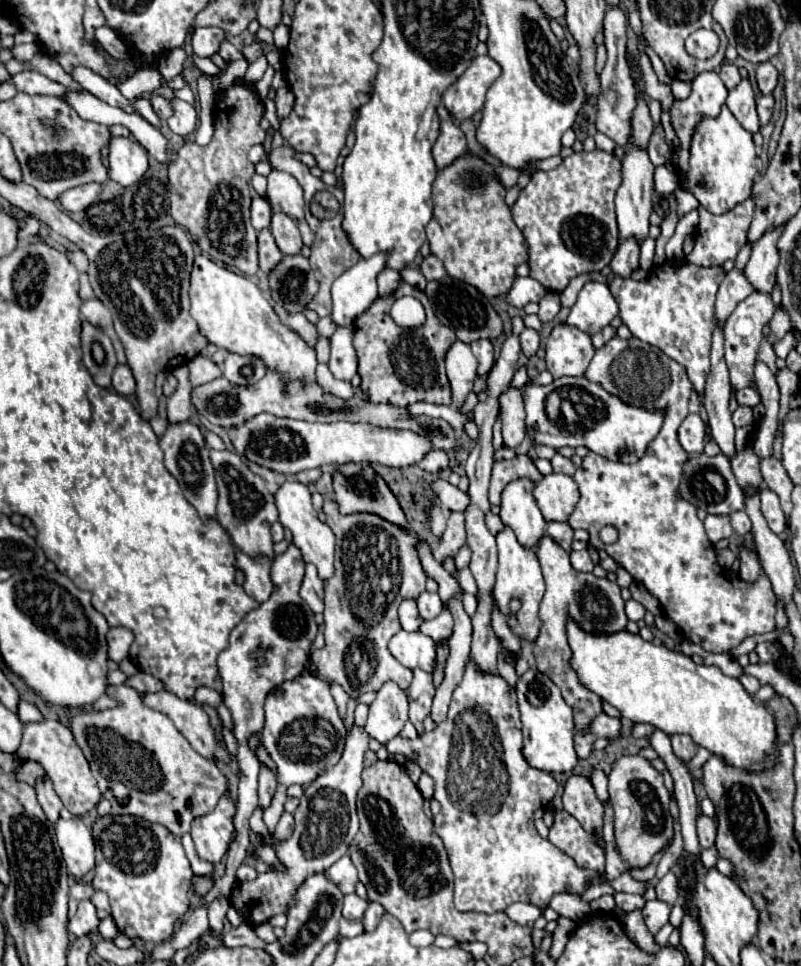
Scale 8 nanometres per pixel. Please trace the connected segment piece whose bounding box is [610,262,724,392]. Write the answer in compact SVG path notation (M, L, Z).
M666 262L656 266L646 282L632 278L614 278L610 292L618 302L618 318L626 324L634 338L660 348L664 354L680 362L696 392L704 392L706 374L710 370L710 340L712 340L712 310L720 282L724 280L722 268L702 268L692 264L676 266Z

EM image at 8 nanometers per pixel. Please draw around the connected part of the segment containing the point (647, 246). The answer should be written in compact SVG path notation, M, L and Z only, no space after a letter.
M647 238L640 247L639 267L649 272L653 267L653 257L655 253L655 240Z

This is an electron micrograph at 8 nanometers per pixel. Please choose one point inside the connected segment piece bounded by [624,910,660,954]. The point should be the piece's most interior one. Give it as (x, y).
(634, 925)

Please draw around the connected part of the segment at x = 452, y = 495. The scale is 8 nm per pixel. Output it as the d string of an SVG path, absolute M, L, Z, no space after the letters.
M438 478L438 480L432 484L432 488L434 488L438 500L440 500L446 508L450 508L452 512L466 512L468 504L470 504L470 496L468 496L466 492L462 492L458 486L452 486L450 482Z

